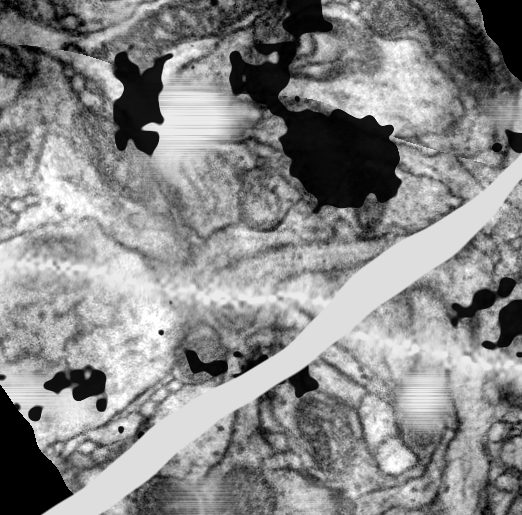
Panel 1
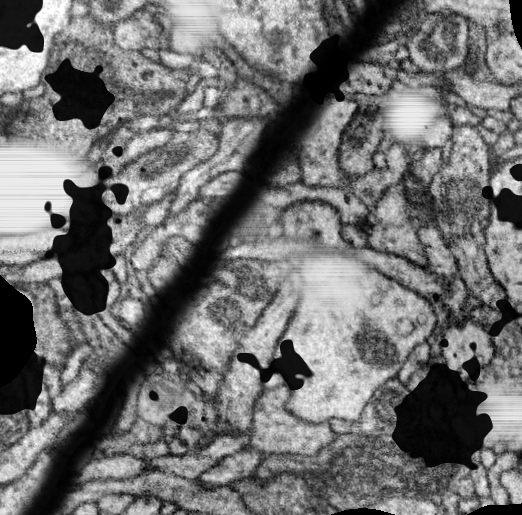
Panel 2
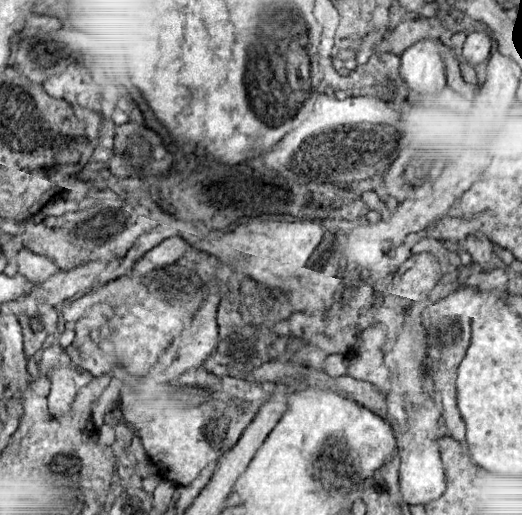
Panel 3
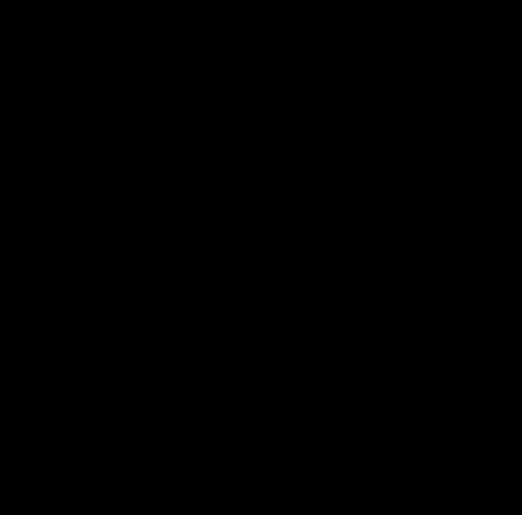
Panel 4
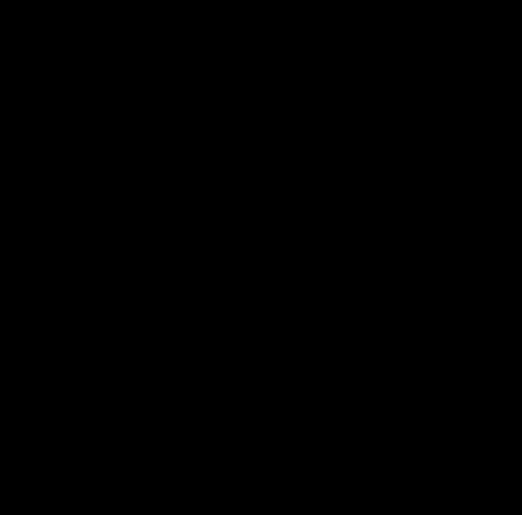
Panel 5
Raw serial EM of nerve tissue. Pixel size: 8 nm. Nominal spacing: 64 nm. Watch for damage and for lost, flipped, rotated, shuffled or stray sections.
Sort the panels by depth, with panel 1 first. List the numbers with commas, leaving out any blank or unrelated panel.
1, 3, 2

